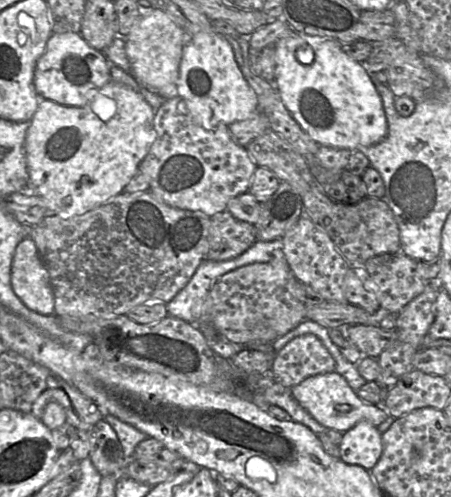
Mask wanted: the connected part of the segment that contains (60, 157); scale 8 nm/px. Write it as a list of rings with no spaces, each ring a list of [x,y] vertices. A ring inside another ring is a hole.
[[[112,79],[95,90],[88,103],[81,107],[64,106],[41,97],[29,122],[24,142],[30,181],[53,215],[69,218],[84,214],[124,192],[125,186],[149,152],[156,134],[153,108],[141,94]],[[66,197],[71,198],[68,206],[62,203]]]

